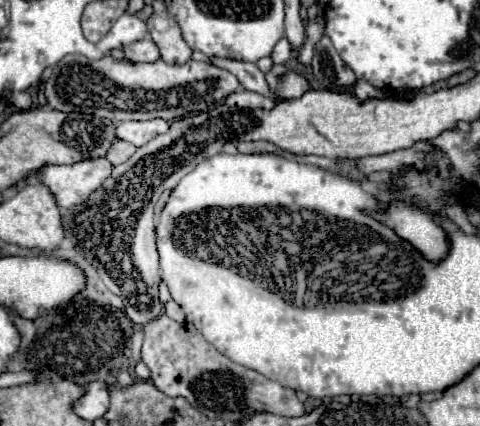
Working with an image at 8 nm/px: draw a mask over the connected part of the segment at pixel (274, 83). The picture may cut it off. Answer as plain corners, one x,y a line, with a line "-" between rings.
273,64
273,68
265,74
265,80
275,96
279,98
301,98
311,86
305,76
293,72
285,64

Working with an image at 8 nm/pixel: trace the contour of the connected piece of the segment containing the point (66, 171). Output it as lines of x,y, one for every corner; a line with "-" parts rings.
93,158
77,164
49,164
49,168
41,168
33,178
53,192
59,208
71,208
85,202
89,192
99,188
111,174
111,168
105,158

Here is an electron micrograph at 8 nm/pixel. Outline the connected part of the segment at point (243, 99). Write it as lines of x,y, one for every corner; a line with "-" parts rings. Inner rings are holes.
239,90
239,92
233,92
225,98
225,104
231,106
231,108
273,108
273,100
263,96
263,94
257,94
257,92
249,92
249,90

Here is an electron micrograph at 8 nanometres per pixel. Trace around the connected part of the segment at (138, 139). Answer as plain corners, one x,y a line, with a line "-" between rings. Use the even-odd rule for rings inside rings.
145,120
145,122
119,122
115,128
115,134
121,140
127,140
135,146
147,144
157,134
163,134
169,130
169,124
165,120

